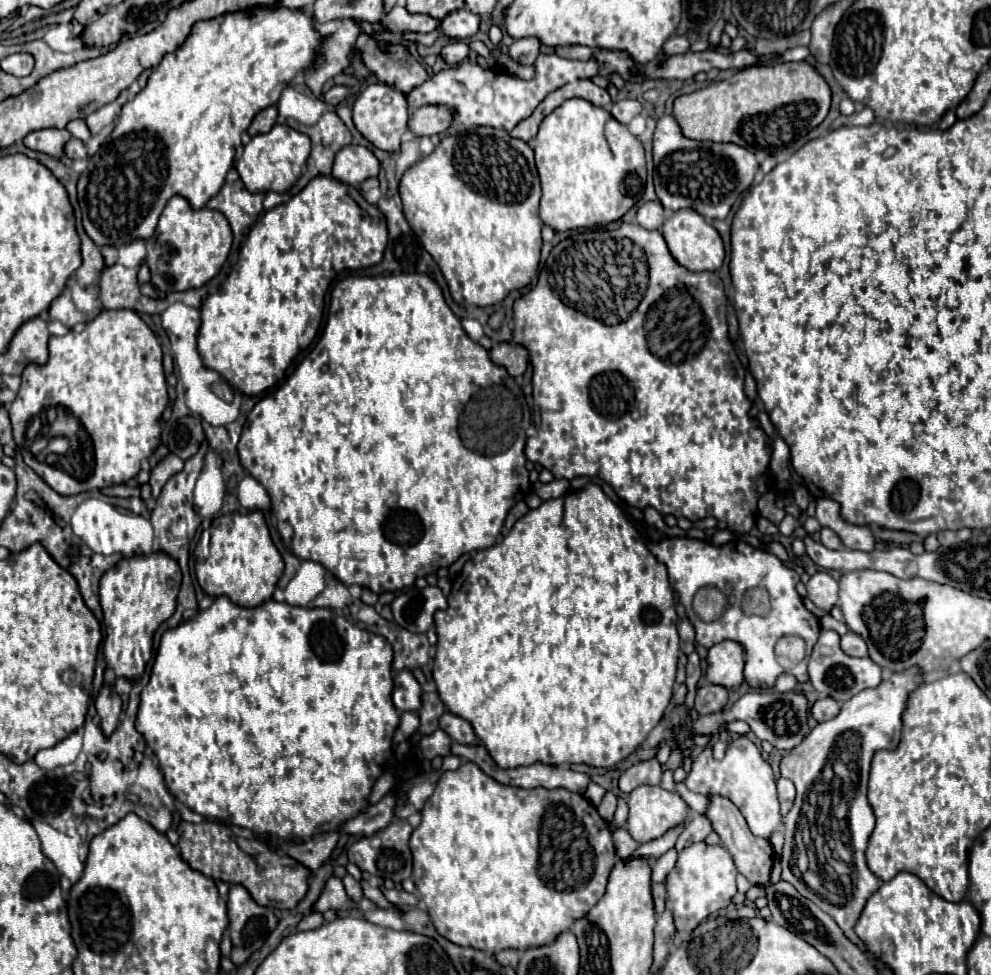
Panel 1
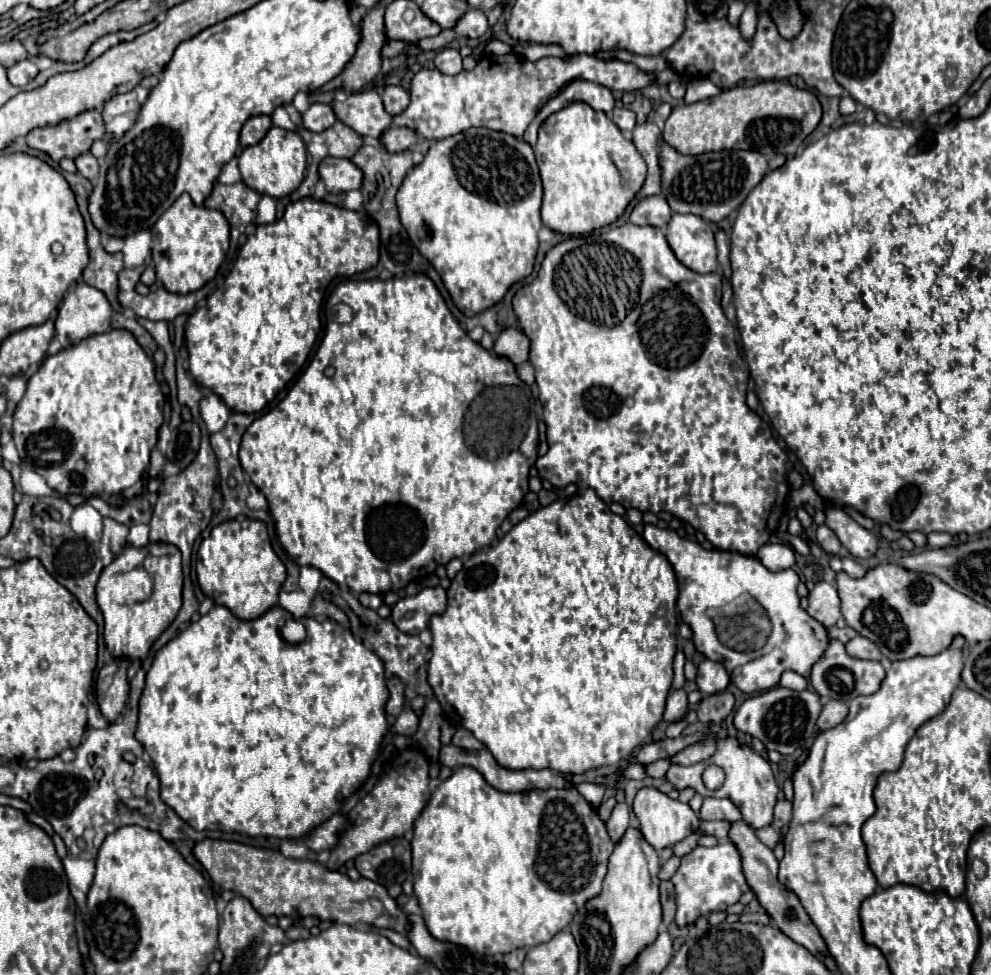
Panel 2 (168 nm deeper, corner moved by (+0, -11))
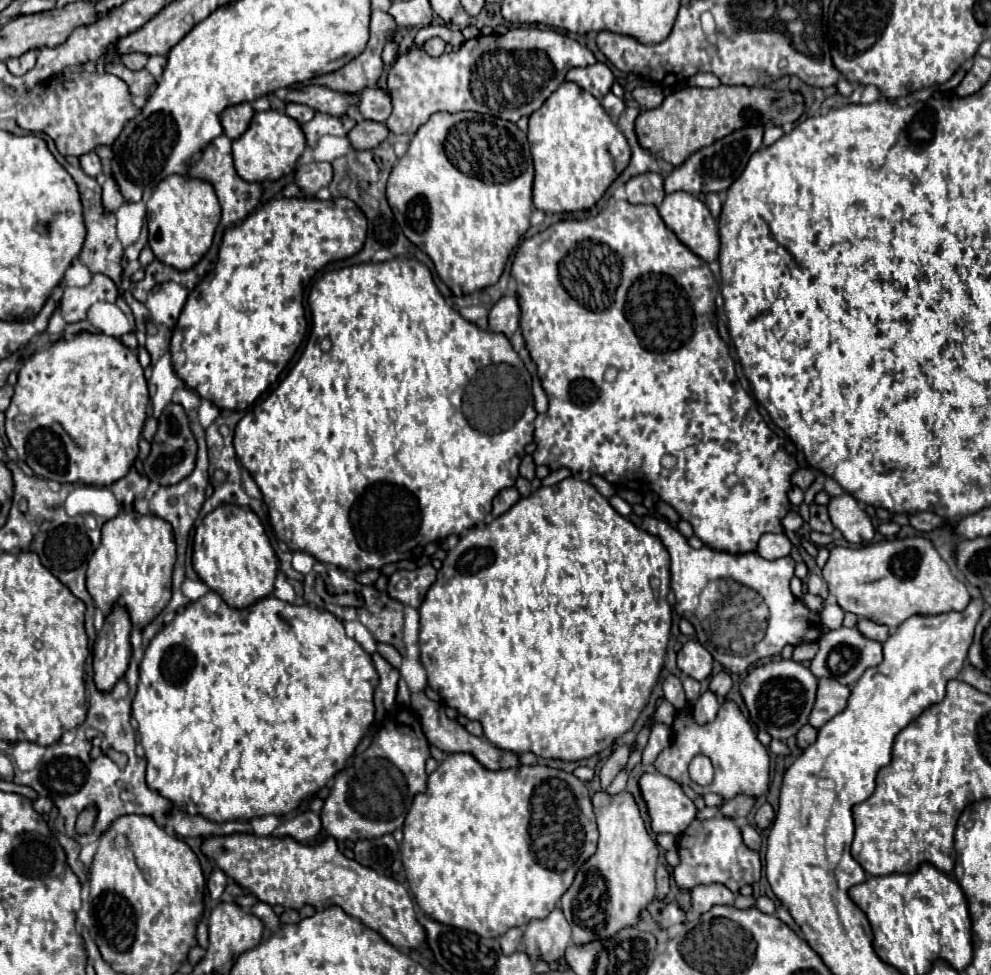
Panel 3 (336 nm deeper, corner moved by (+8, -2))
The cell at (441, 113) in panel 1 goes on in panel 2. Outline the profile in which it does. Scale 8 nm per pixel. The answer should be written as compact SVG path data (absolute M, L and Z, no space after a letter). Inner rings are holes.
M393 126L383 134L381 142L385 144L385 148L389 152L403 152L403 150L407 150L419 142L419 134L415 130L409 130L409 128Z

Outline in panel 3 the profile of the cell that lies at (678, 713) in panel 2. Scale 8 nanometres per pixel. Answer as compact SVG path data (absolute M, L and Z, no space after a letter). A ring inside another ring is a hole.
M667 675L663 681L663 697L677 709L685 709L687 707L687 699L685 699L685 691L681 685L681 679L677 675Z

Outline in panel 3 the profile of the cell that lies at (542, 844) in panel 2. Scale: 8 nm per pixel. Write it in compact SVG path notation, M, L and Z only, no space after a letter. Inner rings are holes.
M451 753L447 759L429 775L427 791L419 793L413 799L413 805L405 817L403 825L403 843L401 843L401 857L403 857L403 867L407 873L407 883L415 895L417 905L435 921L473 931L481 937L501 937L507 929L511 927L521 927L527 925L531 919L545 919L561 895L569 889L573 883L573 877L577 869L589 859L597 849L597 823L595 823L595 813L591 807L591 797L587 793L587 787L581 779L577 779L573 773L561 771L561 769L551 769L543 765L521 765L517 769L499 769L499 771L489 771L485 769L473 755L469 753Z

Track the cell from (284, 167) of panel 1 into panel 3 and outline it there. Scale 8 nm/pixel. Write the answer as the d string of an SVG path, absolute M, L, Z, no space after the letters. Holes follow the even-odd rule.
M261 111L253 115L253 121L249 123L249 129L233 141L233 161L235 161L235 169L237 175L245 181L255 181L255 183L263 183L265 179L277 181L285 175L289 175L297 163L297 159L301 157L301 153L305 151L307 141L305 141L305 133L301 133L301 125L291 119L285 113L279 111Z

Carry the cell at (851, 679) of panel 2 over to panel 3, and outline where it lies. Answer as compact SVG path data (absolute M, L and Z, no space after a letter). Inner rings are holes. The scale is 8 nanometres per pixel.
M839 627L835 631L829 631L825 635L821 635L819 639L819 651L813 657L809 669L811 673L821 679L821 677L831 677L837 679L843 685L855 685L859 681L859 677L865 673L865 669L875 667L883 661L883 647L879 641L867 639L865 635L861 635L861 631L857 627L849 629L849 627Z

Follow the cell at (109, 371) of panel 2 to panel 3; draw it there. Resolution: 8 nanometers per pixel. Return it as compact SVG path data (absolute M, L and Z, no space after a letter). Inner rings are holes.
M83 331L73 339L55 341L45 351L33 353L19 367L15 395L5 411L5 429L11 447L35 475L57 483L111 485L129 471L137 457L137 441L147 419L147 407L149 389L137 353L115 337Z

